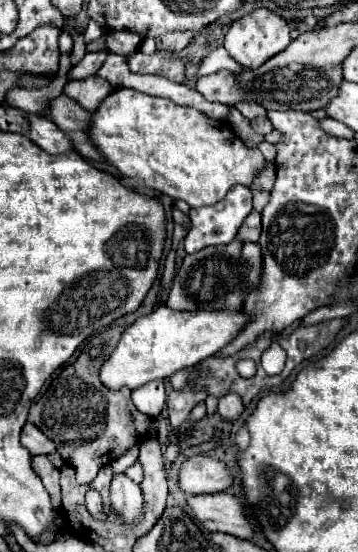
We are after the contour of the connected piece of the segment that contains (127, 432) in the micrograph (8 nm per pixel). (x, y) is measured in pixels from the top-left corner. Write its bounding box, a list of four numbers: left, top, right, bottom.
[28,351,156,485]

